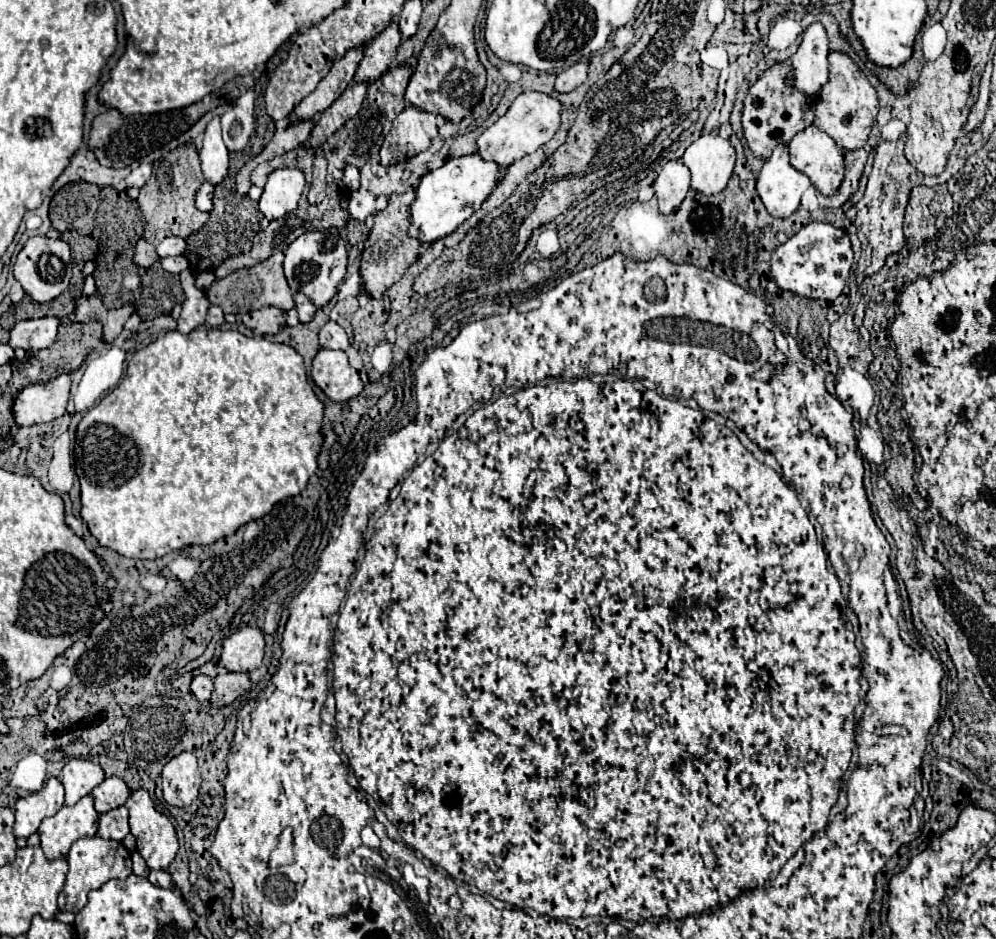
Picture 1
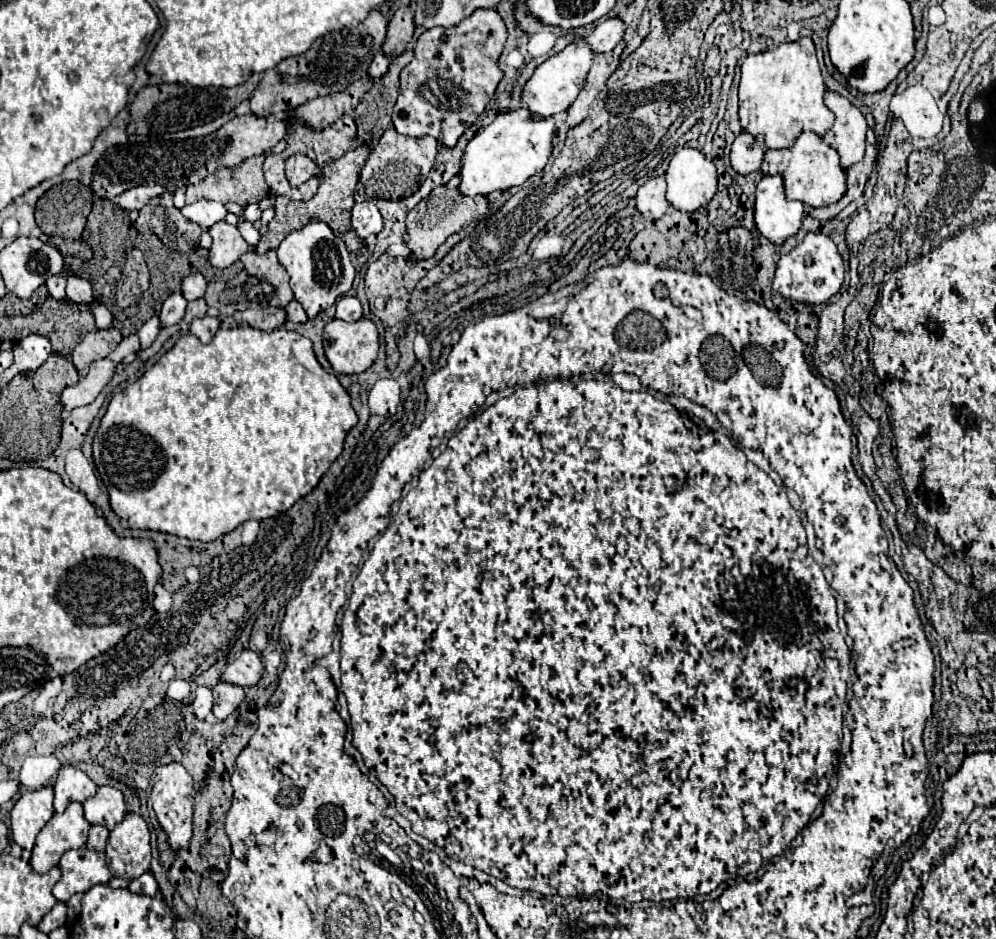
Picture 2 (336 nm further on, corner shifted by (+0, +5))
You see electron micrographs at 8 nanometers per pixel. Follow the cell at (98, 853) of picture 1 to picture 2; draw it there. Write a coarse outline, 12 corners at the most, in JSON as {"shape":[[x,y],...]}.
{"shape":[[78,848],[62,854],[52,894],[68,902],[112,872],[106,854]]}

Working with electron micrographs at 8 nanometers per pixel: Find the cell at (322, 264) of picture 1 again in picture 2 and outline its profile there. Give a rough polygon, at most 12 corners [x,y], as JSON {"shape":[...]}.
{"shape":[[310,220],[276,248],[294,298],[316,318],[354,266],[342,238]]}

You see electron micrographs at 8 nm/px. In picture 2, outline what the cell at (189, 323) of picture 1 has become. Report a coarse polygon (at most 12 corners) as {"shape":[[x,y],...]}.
{"shape":[[194,318],[190,332],[204,344],[214,338],[220,318]]}

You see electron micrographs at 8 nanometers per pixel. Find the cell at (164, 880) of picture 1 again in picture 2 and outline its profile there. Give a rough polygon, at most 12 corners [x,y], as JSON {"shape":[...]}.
{"shape":[[152,872],[134,878],[128,888],[132,892],[156,896]]}

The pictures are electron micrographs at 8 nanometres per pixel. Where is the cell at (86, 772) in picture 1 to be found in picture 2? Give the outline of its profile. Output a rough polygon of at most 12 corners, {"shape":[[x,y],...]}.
{"shape":[[62,766],[54,784],[54,810],[96,794],[92,778]]}

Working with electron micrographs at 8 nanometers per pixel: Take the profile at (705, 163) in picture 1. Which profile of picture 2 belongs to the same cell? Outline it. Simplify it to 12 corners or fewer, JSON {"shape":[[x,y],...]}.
{"shape":[[676,150],[666,170],[668,202],[706,206],[718,172],[700,150]]}

